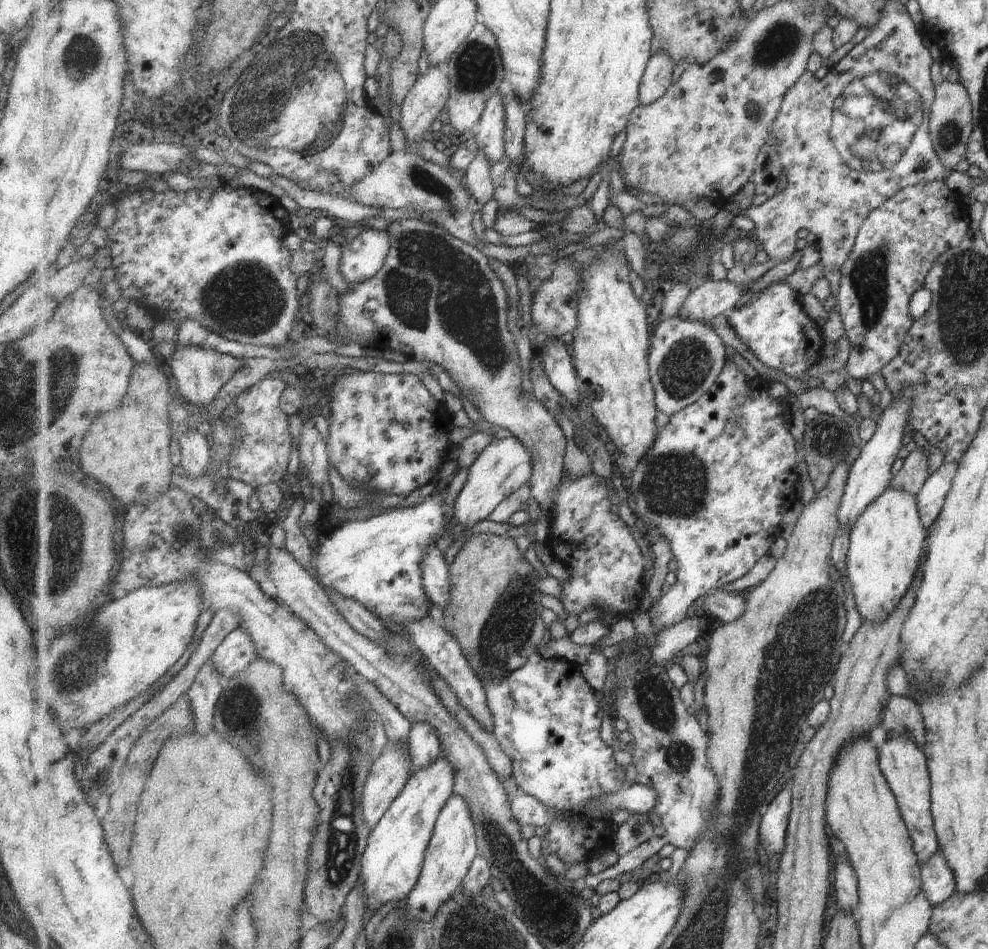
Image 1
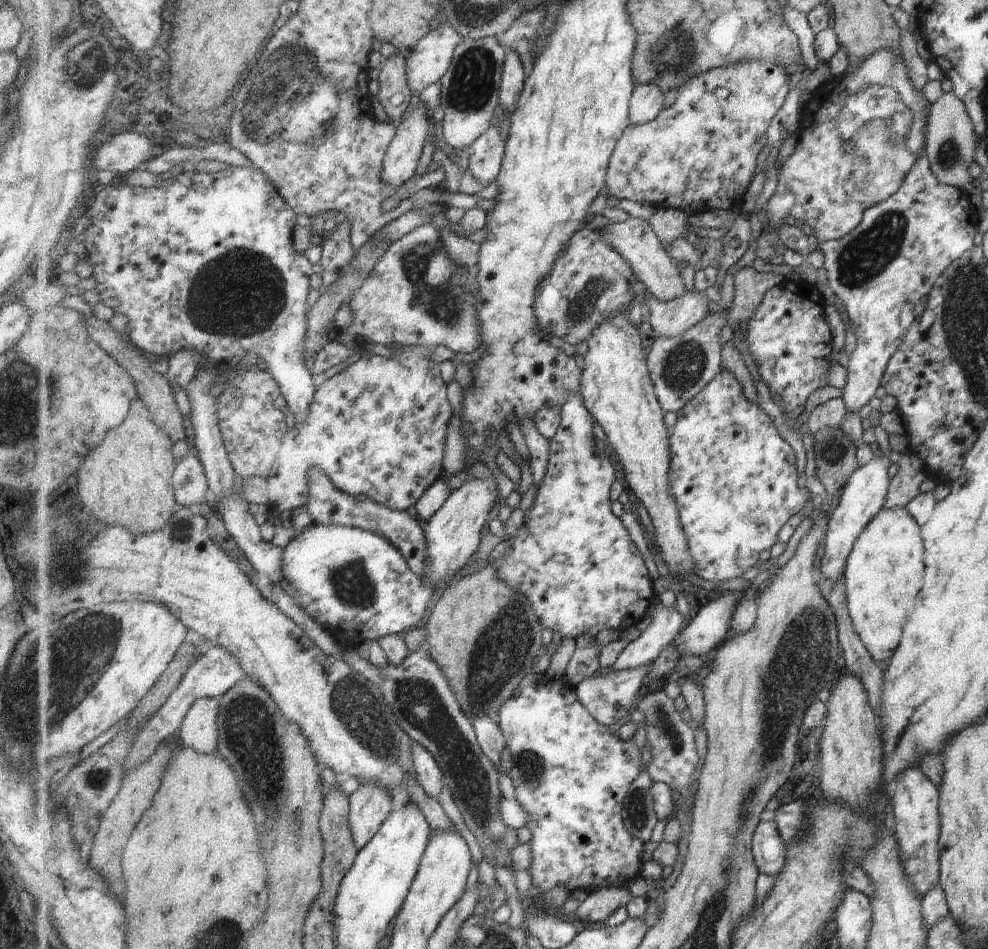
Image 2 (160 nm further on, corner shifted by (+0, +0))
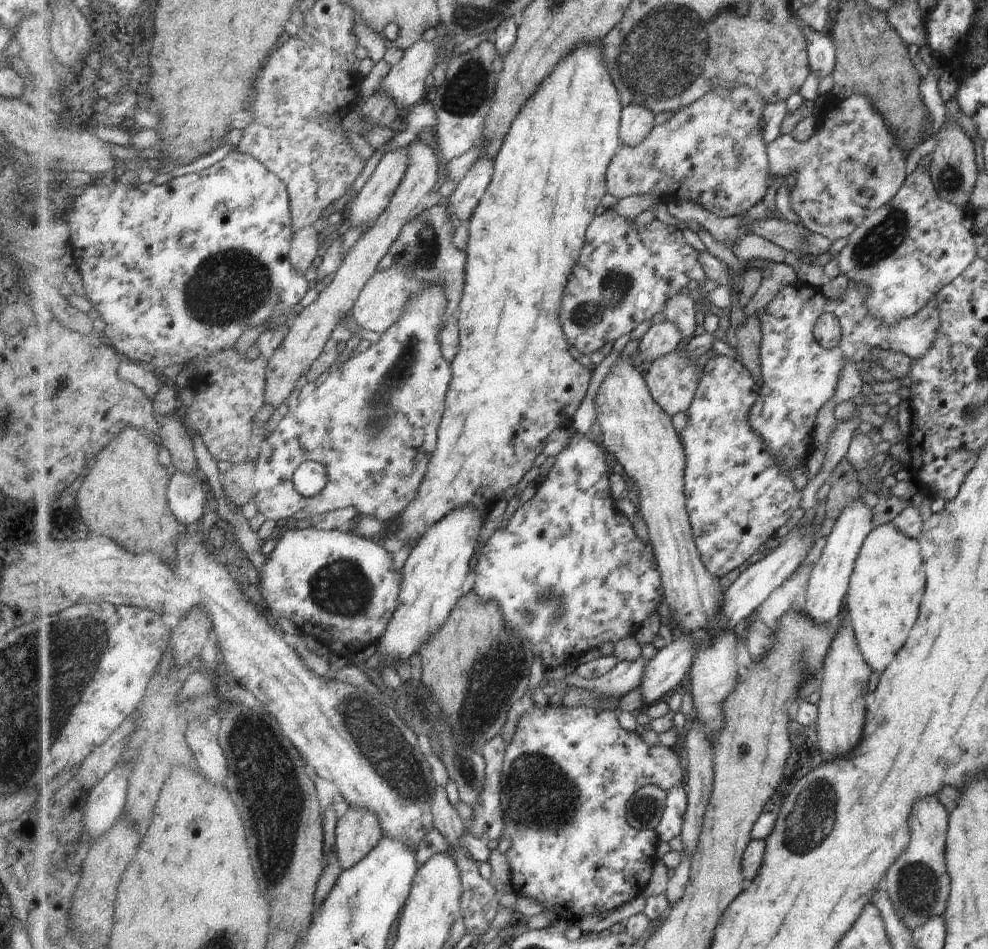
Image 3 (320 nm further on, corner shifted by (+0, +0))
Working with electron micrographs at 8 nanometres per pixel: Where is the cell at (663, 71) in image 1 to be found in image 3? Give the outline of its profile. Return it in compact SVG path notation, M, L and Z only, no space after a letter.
M642 106L625 107L620 122L620 139L623 146L636 147L655 128L655 113Z

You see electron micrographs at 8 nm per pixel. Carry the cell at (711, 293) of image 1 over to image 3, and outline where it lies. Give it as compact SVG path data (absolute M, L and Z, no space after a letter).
M664 320L660 324L650 326L640 339L636 352L640 354L641 360L653 362L679 348L681 339L679 327L671 321Z

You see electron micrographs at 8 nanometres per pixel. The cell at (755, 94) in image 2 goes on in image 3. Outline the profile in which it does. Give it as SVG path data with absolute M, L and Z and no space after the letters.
M730 87L706 94L685 107L662 125L655 125L651 134L636 147L621 146L608 168L607 191L618 199L633 195L657 193L660 198L693 201L720 217L740 215L764 200L773 179L768 144L763 140L763 108L769 100L752 87Z

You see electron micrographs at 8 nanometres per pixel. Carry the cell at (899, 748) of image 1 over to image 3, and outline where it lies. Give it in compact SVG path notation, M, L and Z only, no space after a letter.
M921 798L913 806L909 818L909 844L905 852L895 860L885 874L885 892L897 918L913 932L924 921L933 916L942 916L946 907L949 890L949 877L944 863L945 826L947 812L935 798Z

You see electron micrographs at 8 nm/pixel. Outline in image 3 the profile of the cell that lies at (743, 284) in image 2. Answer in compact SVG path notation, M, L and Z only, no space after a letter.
M746 318L745 324L733 332L733 346L740 361L749 369L753 378L762 385L760 348L762 328L760 319Z

